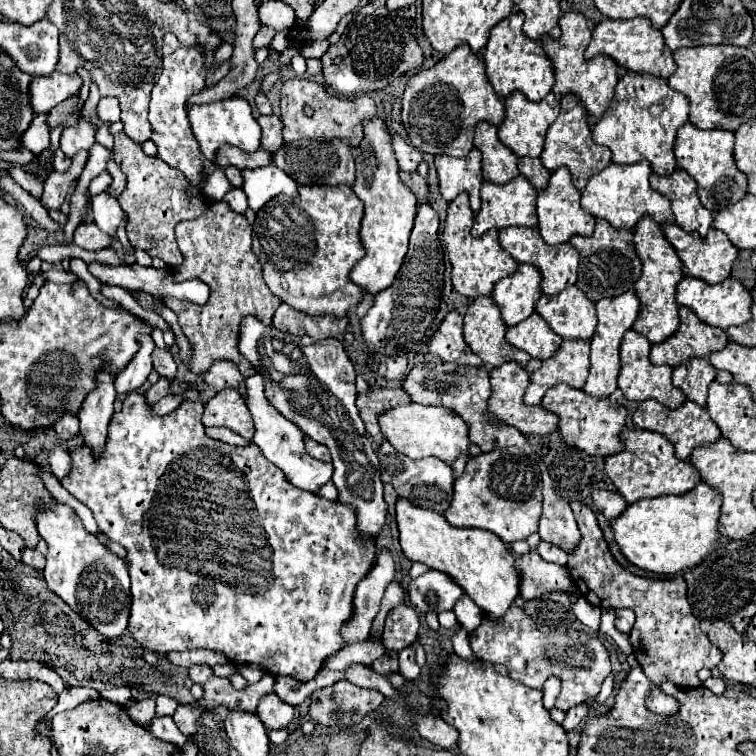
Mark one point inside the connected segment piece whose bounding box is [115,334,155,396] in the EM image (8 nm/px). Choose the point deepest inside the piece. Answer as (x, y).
(135, 375)

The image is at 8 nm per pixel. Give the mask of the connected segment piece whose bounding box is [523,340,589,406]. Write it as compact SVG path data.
M563 340L563 344L559 346L559 350L551 358L541 360L541 368L531 374L529 386L525 390L523 400L525 400L525 404L535 406L535 404L541 402L543 394L551 386L555 386L559 382L563 382L563 384L579 390L579 388L583 388L583 384L587 380L587 374L589 374L589 342L585 342L585 340Z

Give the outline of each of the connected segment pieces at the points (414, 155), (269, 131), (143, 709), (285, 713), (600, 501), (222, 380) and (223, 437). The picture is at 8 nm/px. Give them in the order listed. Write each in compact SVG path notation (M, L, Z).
M391 136L391 144L393 144L393 150L395 150L395 156L397 156L397 162L399 162L399 168L403 172L413 172L417 170L417 164L421 162L421 152L407 144L403 138L399 136Z
M271 114L271 116L259 116L257 122L261 126L261 148L267 152L279 150L283 144L283 138L281 138L283 122L281 122L281 118Z
M148 698L138 701L128 710L130 718L142 727L149 725L155 716L156 702Z
M271 692L271 694L263 696L263 700L259 700L257 716L261 718L261 722L265 724L267 730L287 728L289 722L293 720L293 706L281 702L279 696Z
M593 490L591 500L607 520L613 520L627 508L627 502L623 500L623 496L609 490Z
M225 360L221 362L215 362L211 366L211 370L203 376L205 382L215 388L215 390L225 390L225 388L235 388L239 390L239 394L243 398L247 398L247 392L245 392L245 384L243 384L243 376L239 374L239 370L235 368L235 364L229 364Z
M207 428L207 434L209 434L211 438L215 438L215 440L221 440L221 442L233 444L233 446L247 446L247 444L251 444L249 440L245 440L243 436L231 432L231 430L227 430L227 428Z

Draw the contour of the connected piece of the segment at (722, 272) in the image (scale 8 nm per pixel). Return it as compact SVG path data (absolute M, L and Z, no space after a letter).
M665 224L663 226L663 234L671 242L675 252L679 254L679 260L683 264L683 268L681 268L683 276L693 276L693 278L699 278L699 280L703 280L707 284L715 284L715 282L721 282L721 280L729 278L733 262L737 258L737 248L731 246L731 242L725 236L725 232L711 228L707 238L699 238L697 234L683 232L677 224Z

